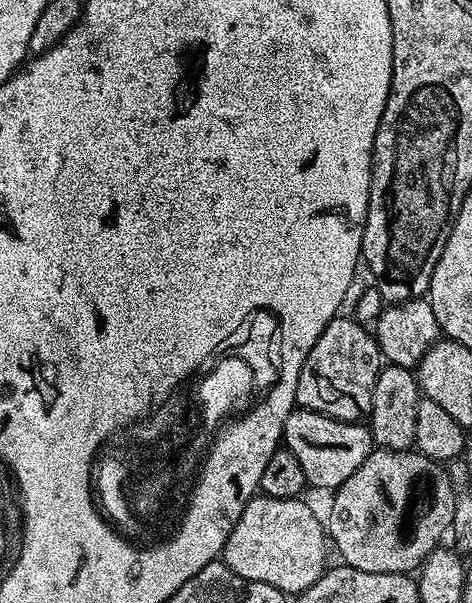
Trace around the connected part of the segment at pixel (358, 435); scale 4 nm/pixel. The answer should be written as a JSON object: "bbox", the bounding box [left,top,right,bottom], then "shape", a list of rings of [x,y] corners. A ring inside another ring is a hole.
{"bbox":[282,408,372,490],"shape":[[[295,408],[286,417],[282,426],[282,442],[285,449],[300,460],[300,468],[304,468],[304,476],[312,487],[319,486],[322,490],[337,490],[356,468],[370,455],[372,439],[369,425],[357,422],[341,422],[339,418],[330,418],[315,410]]]}

